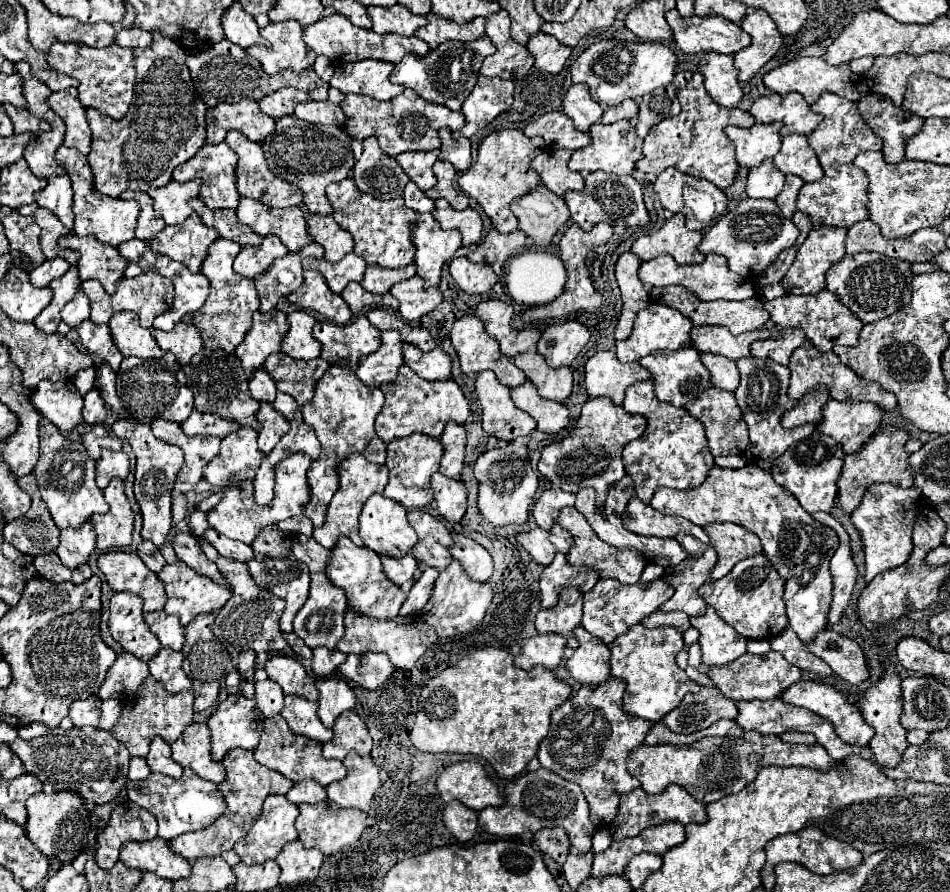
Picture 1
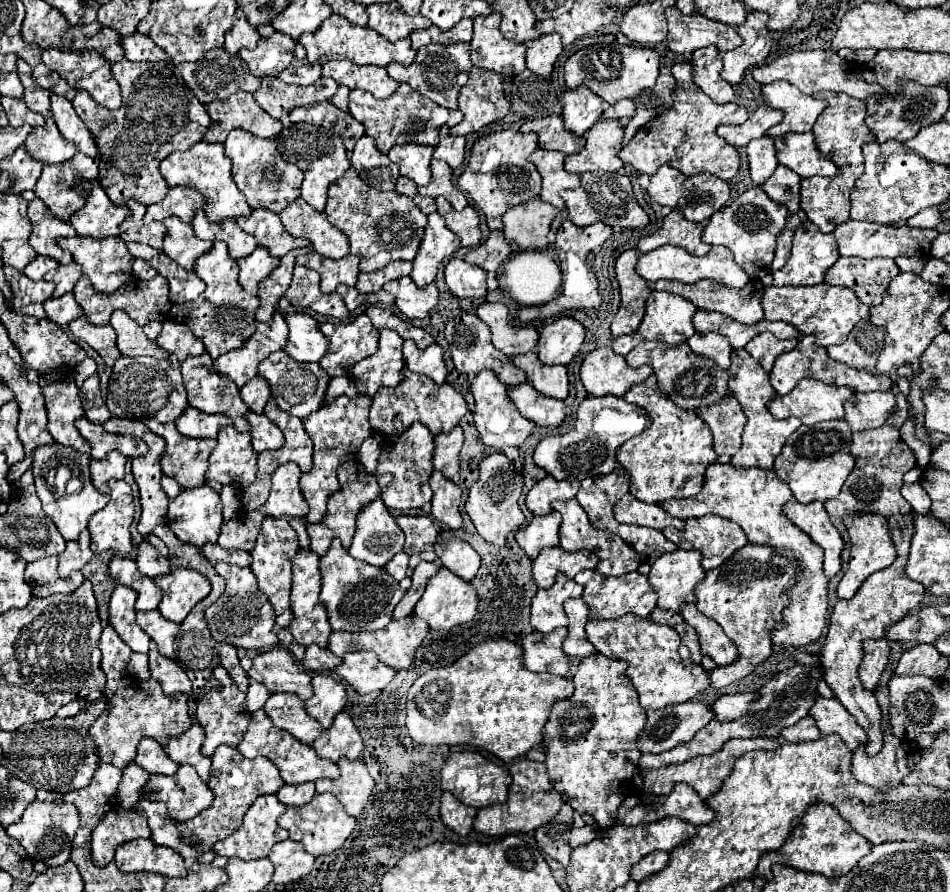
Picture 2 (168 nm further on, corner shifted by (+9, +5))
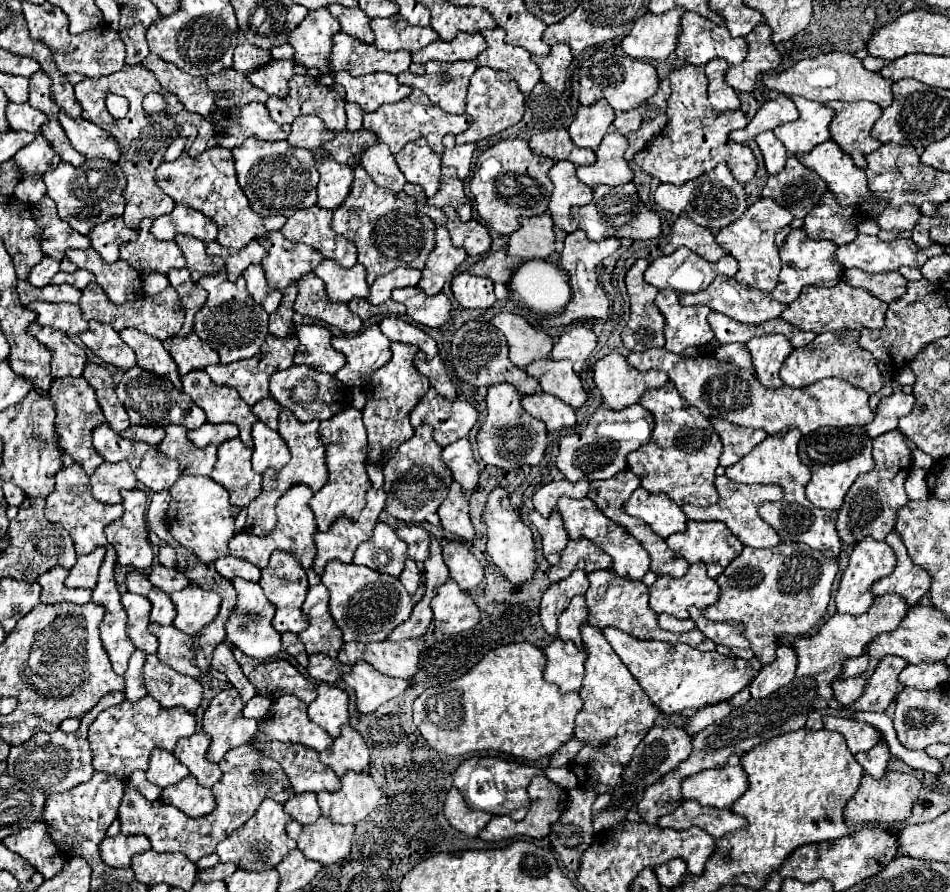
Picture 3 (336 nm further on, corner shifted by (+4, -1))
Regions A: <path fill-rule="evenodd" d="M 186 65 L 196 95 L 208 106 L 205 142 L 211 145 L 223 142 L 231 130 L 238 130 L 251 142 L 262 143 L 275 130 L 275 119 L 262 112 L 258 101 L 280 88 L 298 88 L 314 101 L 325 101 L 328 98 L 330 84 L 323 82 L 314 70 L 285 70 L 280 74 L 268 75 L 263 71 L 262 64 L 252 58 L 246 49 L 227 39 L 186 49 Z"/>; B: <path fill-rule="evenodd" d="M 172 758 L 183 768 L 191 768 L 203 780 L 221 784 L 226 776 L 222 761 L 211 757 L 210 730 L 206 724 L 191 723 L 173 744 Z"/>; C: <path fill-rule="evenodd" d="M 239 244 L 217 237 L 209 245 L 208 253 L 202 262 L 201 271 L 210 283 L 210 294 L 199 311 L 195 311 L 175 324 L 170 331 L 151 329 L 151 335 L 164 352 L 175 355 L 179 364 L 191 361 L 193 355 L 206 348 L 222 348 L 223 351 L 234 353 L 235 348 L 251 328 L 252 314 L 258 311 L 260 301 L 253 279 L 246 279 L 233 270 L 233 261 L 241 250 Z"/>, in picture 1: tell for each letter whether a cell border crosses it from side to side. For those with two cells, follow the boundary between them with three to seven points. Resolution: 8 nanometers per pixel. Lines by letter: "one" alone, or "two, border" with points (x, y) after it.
A: two, border (257, 101), (251, 97), (242, 97), (237, 101), (216, 103), (208, 109)
B: one
C: two, border (186, 321), (191, 322), (198, 330), (203, 346)

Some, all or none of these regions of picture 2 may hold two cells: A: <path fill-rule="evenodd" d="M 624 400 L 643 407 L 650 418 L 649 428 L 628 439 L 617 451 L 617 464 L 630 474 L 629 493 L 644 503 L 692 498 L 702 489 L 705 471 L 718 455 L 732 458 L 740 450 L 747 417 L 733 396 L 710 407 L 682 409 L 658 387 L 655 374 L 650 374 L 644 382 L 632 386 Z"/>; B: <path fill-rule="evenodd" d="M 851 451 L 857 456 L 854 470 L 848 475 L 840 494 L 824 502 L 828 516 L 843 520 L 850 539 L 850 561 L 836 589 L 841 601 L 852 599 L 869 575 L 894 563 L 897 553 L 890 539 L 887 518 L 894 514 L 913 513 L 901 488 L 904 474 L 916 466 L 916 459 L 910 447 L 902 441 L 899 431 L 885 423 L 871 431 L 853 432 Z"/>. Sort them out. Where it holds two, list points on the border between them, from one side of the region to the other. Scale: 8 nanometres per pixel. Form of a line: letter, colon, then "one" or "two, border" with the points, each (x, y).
A: two, border (695, 410), (709, 428), (712, 436), (713, 451), (717, 455)
B: two, border (886, 518), (881, 514), (865, 512), (847, 515), (843, 519)

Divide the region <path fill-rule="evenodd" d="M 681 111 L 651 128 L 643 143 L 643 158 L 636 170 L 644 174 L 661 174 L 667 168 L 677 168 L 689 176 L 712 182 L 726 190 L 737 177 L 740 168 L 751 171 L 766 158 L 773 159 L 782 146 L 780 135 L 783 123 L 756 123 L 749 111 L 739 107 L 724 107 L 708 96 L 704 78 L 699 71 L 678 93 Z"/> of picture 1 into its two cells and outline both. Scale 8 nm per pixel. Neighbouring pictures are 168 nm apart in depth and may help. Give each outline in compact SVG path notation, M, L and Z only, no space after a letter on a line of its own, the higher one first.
M699 71L678 93L681 111L651 128L643 143L643 158L638 160L636 170L644 174L661 174L667 168L677 168L689 176L712 182L720 190L726 190L737 177L740 167L735 160L736 148L725 134L726 126L751 128L756 121L749 111L739 107L724 107L708 96L704 78Z
M780 122L771 124L755 123L754 126L747 129L738 128L737 126L726 126L725 134L727 134L728 140L731 140L731 143L736 148L735 160L738 166L751 171L752 168L760 165L766 158L773 159L782 146L781 127L783 127L783 123Z

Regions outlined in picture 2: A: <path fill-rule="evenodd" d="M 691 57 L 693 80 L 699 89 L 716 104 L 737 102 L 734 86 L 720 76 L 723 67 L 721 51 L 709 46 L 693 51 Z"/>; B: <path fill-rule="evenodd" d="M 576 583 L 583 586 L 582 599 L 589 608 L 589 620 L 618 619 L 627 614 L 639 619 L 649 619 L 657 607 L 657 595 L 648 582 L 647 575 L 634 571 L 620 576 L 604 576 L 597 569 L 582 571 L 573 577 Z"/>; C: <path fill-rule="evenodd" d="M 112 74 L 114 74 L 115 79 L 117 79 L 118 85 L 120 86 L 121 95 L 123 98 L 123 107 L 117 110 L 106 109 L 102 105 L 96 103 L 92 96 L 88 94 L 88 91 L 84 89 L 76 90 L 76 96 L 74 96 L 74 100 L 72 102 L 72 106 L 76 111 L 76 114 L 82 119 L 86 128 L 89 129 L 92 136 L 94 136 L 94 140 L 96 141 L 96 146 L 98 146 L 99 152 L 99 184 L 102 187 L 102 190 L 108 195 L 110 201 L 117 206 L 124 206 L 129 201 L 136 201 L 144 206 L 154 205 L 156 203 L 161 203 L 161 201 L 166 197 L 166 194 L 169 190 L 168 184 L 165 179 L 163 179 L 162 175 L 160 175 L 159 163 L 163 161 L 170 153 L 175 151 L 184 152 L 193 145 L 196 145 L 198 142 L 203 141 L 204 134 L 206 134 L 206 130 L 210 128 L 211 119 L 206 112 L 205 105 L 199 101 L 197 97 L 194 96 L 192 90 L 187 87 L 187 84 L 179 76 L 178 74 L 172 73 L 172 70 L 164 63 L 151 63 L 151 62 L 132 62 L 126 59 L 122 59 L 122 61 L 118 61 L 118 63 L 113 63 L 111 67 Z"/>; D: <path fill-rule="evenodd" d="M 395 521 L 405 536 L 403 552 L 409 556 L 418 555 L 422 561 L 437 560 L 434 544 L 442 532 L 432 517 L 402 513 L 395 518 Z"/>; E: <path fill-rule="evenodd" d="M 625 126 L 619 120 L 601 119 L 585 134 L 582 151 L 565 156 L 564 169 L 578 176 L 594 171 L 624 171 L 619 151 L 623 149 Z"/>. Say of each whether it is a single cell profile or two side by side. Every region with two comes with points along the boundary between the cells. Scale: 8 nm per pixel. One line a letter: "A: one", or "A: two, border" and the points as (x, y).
A: one
B: one
C: one
D: one
E: one

